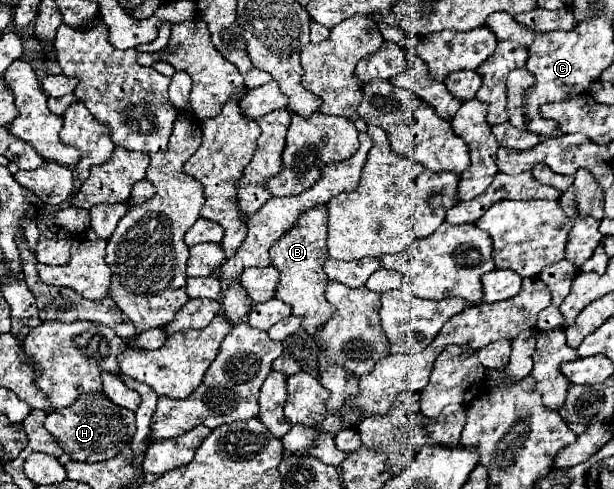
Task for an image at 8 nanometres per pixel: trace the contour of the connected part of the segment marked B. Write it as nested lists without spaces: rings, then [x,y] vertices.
[[[324,204],[314,206],[300,214],[296,226],[286,230],[278,242],[270,248],[272,266],[280,272],[280,282],[276,288],[276,300],[286,302],[292,306],[292,314],[302,318],[302,328],[308,334],[314,334],[334,312],[334,306],[326,300],[324,288],[328,284],[328,276],[324,274],[324,262],[328,260],[328,208]]]

